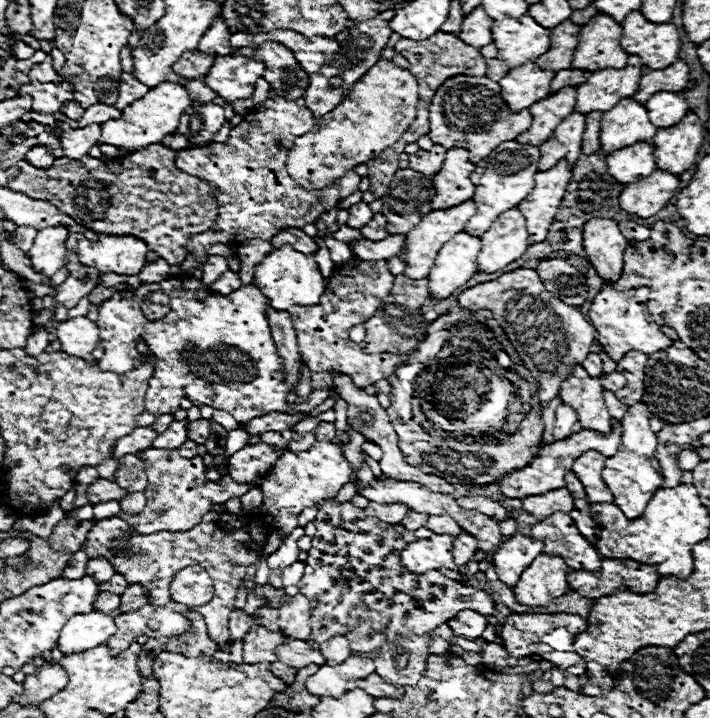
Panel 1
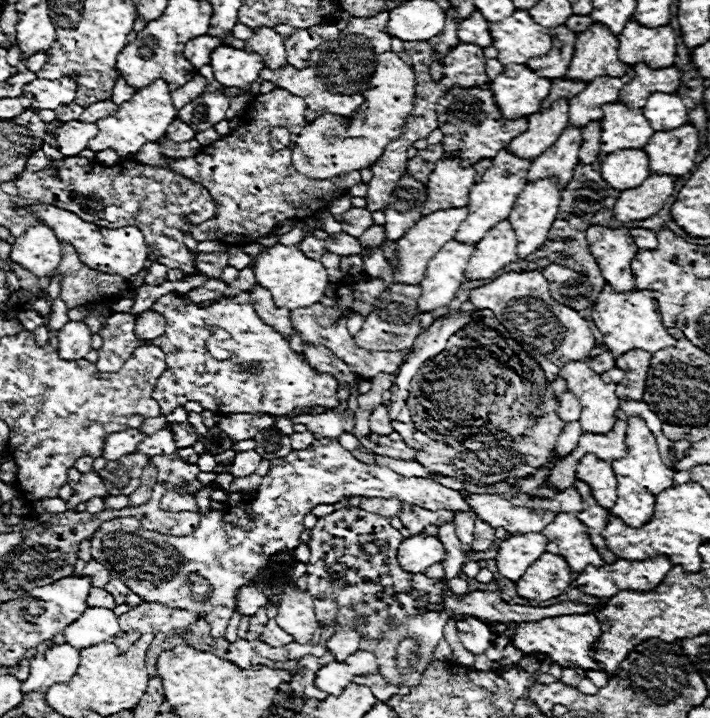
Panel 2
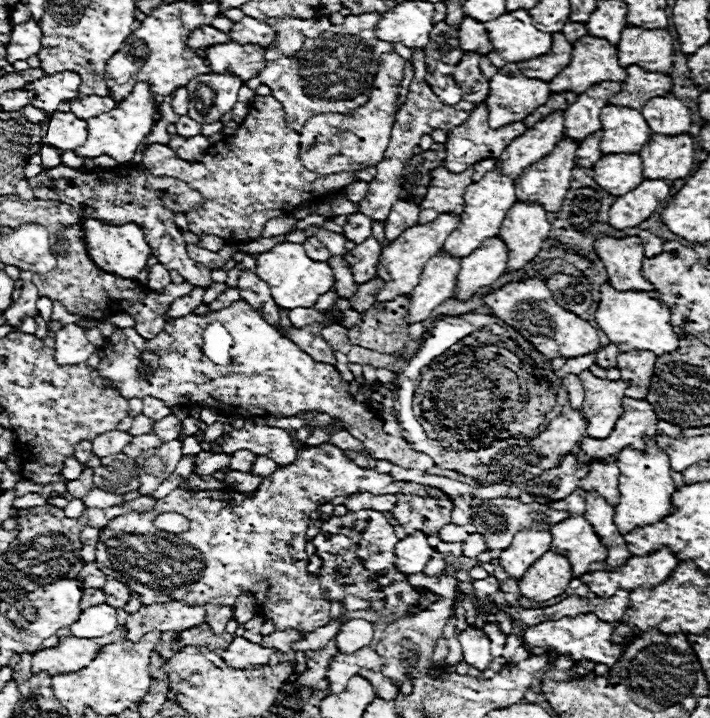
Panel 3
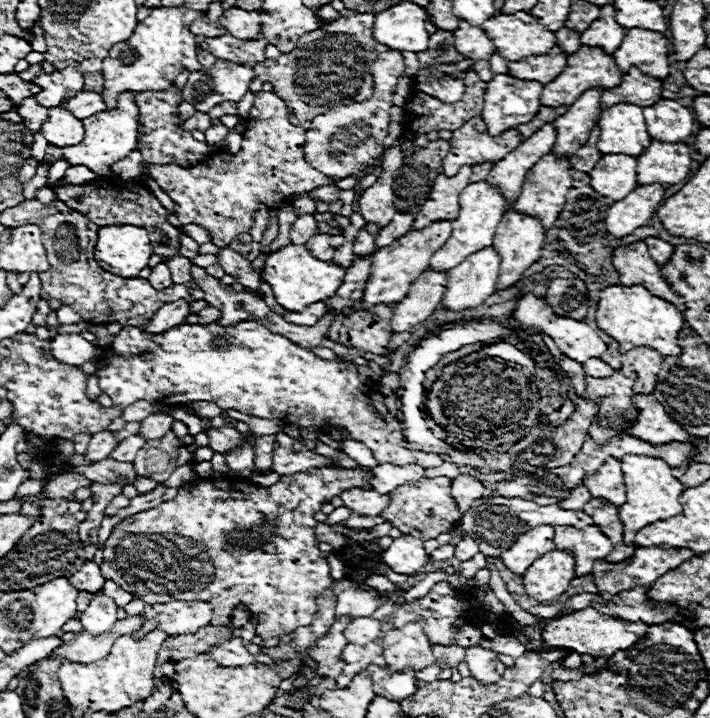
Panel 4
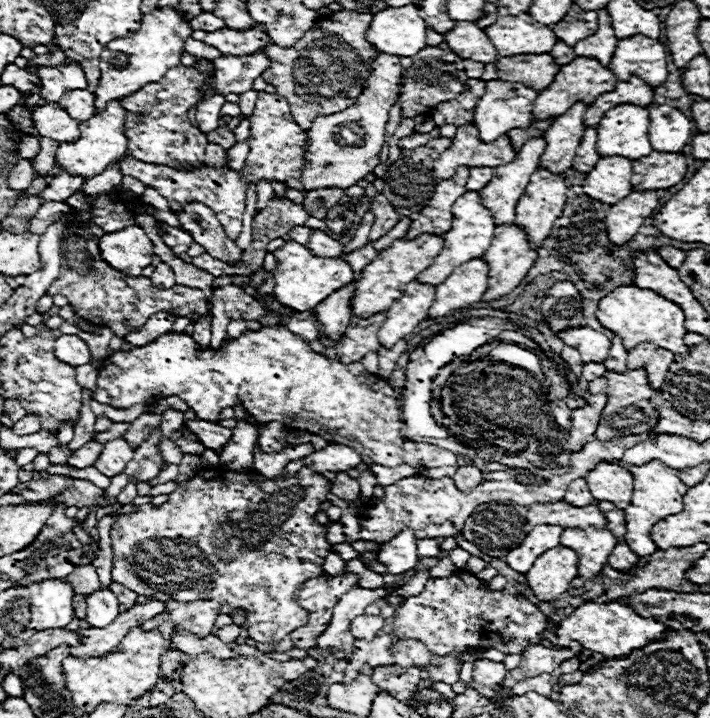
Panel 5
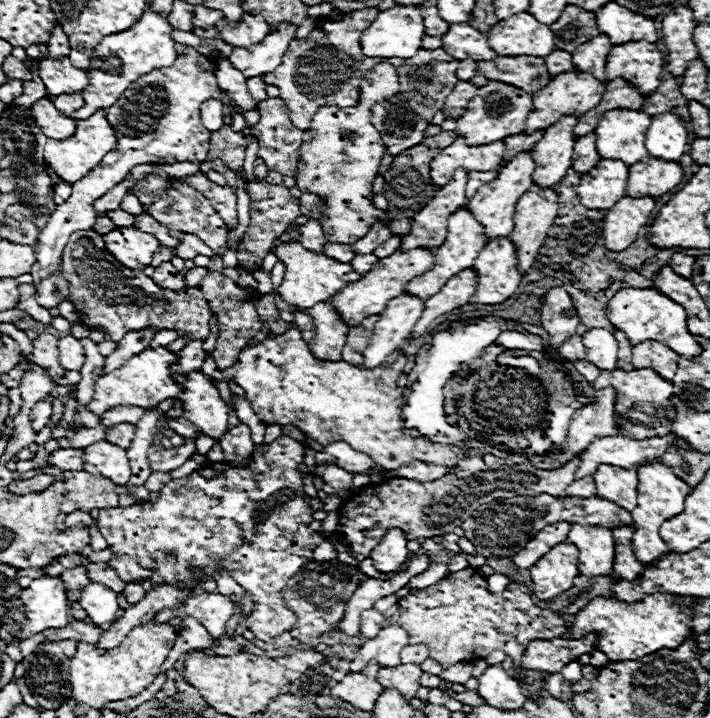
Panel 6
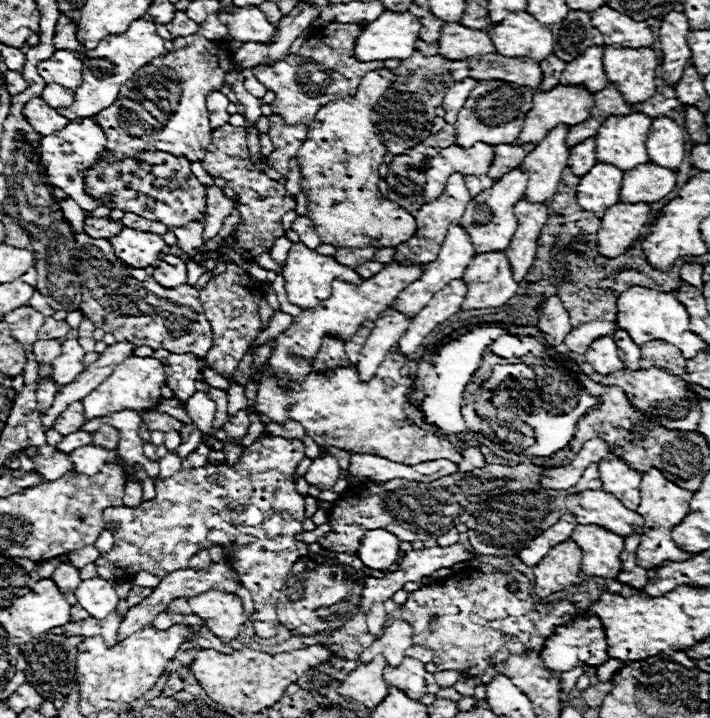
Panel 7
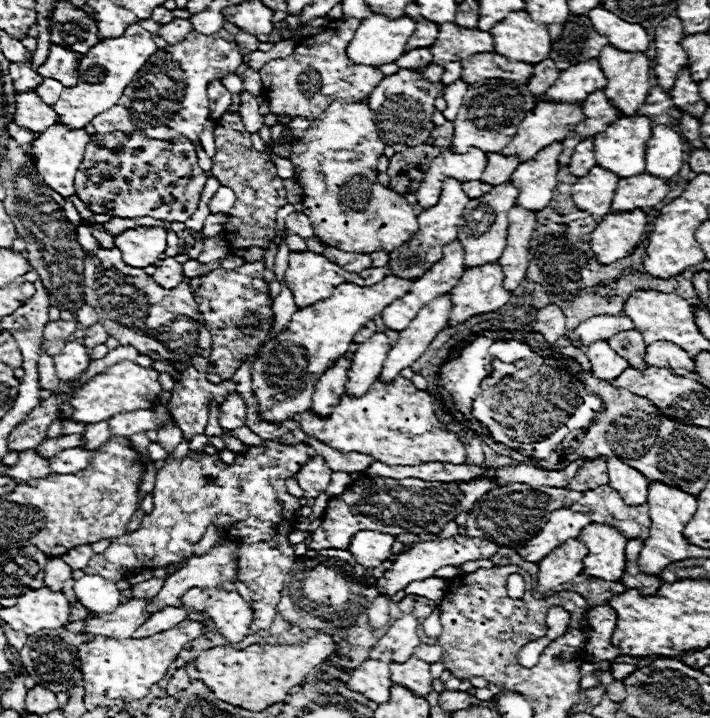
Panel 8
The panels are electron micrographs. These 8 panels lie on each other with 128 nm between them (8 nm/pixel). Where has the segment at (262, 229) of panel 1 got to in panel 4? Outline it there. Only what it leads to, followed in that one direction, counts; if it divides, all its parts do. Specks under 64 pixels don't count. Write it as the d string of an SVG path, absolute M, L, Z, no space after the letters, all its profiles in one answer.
M260 90L256 92L250 116L246 118L242 150L238 154L218 152L194 168L182 168L174 164L148 166L142 154L134 150L134 154L114 162L112 172L122 180L142 180L144 172L148 172L176 204L176 218L182 224L198 224L206 228L212 234L212 242L220 248L228 246L238 234L250 232L252 214L258 204L288 204L294 194L306 194L316 186L336 184L336 180L326 178L304 160L304 134L304 128L290 124L284 100L274 92Z

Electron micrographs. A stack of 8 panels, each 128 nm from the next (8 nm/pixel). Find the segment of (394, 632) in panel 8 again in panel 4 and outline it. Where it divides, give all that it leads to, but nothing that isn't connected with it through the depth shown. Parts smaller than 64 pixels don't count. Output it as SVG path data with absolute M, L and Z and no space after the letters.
M372 642L370 646L354 646L354 644L348 644L346 650L344 650L344 662L346 662L346 668L344 672L338 676L336 684L338 688L344 688L350 684L350 680L366 670L366 666L370 664L378 664L378 666L386 666L384 662L384 656L382 656L382 646L378 642Z

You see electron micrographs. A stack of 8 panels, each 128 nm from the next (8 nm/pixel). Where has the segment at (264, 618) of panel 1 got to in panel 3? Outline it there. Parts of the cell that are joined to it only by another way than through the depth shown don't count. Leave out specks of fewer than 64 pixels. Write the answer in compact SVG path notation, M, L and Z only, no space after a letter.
M276 630L276 632L263 637L261 646L288 652L292 648L292 644L298 640L302 640L302 634L298 634L298 630Z

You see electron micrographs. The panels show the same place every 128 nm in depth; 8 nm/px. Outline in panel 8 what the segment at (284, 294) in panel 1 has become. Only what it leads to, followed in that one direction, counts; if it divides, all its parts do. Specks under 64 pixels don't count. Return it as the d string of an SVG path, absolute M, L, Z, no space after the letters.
M292 252L290 266L284 274L298 308L330 298L332 290L342 282L366 286L358 274L350 274L316 252Z

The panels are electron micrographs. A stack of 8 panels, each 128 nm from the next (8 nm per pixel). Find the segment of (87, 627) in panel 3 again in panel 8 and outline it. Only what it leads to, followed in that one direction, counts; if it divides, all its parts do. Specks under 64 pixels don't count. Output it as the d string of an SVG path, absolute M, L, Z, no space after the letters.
M84 574L74 580L74 594L84 608L96 612L98 616L110 614L120 606L120 590L116 584L98 574Z

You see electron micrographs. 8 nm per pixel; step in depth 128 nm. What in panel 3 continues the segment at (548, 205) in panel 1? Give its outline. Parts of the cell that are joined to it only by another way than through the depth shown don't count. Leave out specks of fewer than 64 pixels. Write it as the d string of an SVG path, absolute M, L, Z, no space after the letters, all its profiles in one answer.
M516 202L508 210L502 222L502 230L498 234L508 248L506 272L516 272L526 262L536 258L542 242L548 238L548 232L548 212L540 204Z

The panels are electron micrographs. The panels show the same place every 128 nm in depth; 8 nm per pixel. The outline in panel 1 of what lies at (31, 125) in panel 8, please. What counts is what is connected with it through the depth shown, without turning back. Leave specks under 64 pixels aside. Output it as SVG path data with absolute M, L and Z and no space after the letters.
M86 126L86 128L68 128L60 132L60 144L64 150L64 156L78 160L88 154L88 150L98 142L100 138L100 126Z

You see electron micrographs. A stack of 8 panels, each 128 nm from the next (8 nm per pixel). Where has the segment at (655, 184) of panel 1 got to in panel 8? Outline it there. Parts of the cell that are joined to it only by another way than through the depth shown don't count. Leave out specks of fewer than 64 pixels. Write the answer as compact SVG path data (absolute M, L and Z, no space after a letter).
M642 210L606 214L606 218L592 232L592 252L602 264L612 264L634 252L642 240L648 220Z

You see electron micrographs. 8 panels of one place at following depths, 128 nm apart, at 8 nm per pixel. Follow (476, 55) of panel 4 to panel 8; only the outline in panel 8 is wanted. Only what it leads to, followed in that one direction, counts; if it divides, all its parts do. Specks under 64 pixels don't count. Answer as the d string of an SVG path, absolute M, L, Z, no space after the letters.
M454 23L439 25L438 42L430 46L436 64L462 62L472 54L494 52L494 40L490 32L466 30Z

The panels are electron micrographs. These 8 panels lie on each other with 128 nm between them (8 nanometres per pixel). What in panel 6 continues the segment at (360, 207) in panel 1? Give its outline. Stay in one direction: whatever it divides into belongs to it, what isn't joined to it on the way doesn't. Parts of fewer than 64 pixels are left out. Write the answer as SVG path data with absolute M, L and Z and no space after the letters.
M362 254L362 256L354 256L350 264L354 266L354 270L358 270L358 274L366 274L370 268L378 264L378 258L374 254Z

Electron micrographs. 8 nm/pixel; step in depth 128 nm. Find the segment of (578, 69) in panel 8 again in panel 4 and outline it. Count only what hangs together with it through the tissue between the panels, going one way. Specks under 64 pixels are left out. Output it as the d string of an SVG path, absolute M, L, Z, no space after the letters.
M606 4L600 8L600 18L590 24L586 34L580 36L582 46L598 46L606 54L614 54L624 40L626 30L614 20L614 6Z

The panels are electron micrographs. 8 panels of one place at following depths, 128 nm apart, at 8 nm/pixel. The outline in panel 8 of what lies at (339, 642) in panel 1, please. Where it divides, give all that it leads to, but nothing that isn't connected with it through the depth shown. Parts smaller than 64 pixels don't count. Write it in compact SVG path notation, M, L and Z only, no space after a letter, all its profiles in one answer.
M378 596L368 608L368 620L372 628L382 628L390 622L390 604L386 596Z

